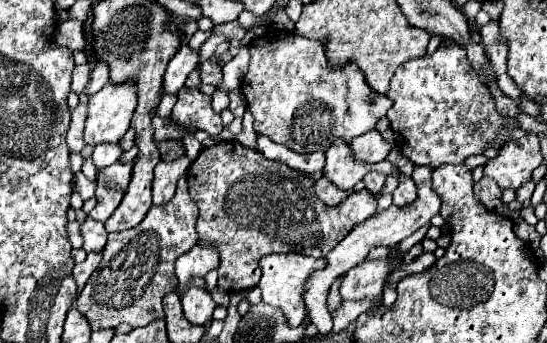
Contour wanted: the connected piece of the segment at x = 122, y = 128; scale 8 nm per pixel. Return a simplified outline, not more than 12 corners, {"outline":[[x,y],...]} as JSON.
{"outline":[[107,82],[89,98],[85,142],[119,142],[137,82]]}

